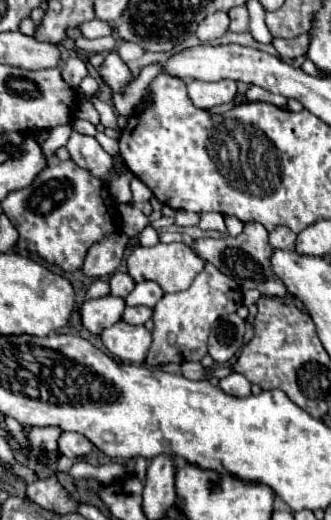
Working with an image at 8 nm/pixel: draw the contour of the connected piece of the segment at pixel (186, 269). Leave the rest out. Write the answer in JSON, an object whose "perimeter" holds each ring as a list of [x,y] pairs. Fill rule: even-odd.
{"perimeter":[[[157,243],[153,247],[135,247],[127,259],[129,275],[139,281],[157,281],[165,293],[177,293],[191,285],[195,275],[203,269],[205,261],[193,253],[193,247],[187,243]]]}

